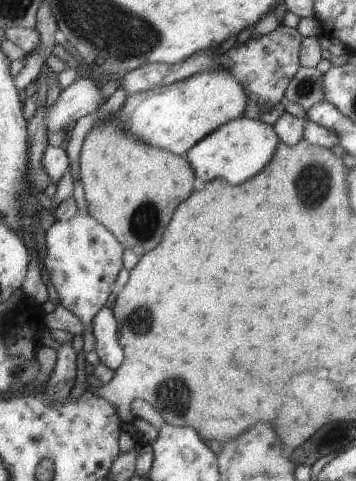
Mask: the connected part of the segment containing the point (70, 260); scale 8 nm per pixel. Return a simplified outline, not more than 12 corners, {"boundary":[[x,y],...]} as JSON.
{"boundary":[[93,217],[56,220],[41,265],[94,351],[123,247]]}

